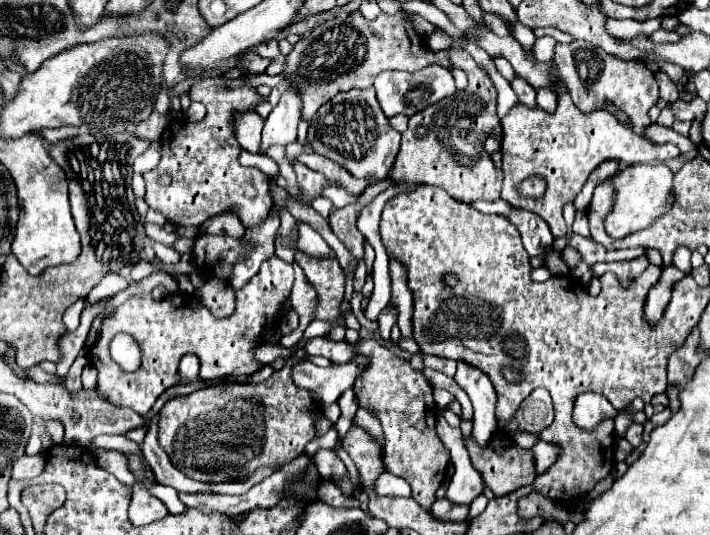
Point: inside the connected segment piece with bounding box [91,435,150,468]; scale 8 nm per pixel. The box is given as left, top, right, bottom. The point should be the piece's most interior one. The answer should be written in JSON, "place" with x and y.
{"place":[120,443]}

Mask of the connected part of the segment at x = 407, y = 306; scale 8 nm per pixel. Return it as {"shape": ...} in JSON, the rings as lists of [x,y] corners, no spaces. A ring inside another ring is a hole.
{"shape":[[[390,259],[390,301],[388,305],[396,307],[398,327],[404,337],[412,337],[412,293],[406,283],[406,267]]]}

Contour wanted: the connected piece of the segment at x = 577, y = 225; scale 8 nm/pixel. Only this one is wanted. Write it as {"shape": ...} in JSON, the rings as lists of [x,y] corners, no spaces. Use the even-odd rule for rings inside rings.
{"shape":[[[577,211],[572,225],[572,232],[584,237],[590,236],[587,214],[584,211]]]}

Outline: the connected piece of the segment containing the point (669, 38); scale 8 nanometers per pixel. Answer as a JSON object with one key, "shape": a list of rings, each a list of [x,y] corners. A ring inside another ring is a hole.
{"shape":[[[659,29],[650,36],[650,39],[652,39],[654,43],[674,43],[678,42],[680,37],[674,32],[668,32],[664,31],[664,29]]]}

